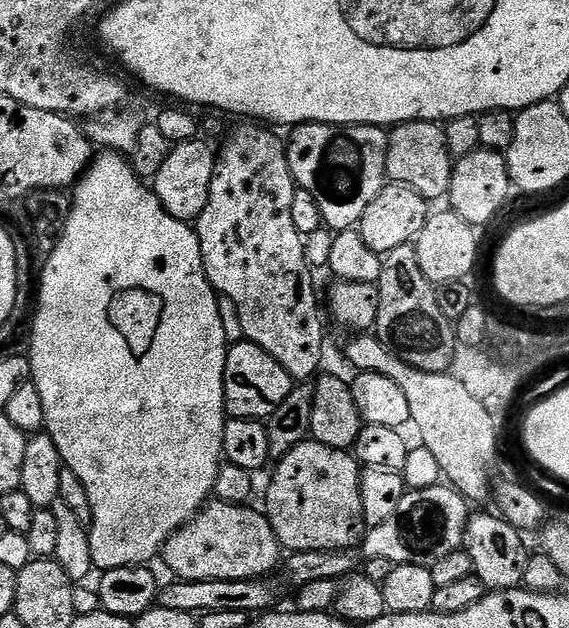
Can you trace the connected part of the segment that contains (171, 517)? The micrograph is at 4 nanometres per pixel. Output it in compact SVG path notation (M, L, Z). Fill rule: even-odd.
M111 150L101 151L88 165L88 171L76 181L70 196L71 212L67 222L63 223L63 233L56 241L56 249L43 261L44 273L38 276L40 309L32 324L30 341L31 381L38 386L38 395L42 397L42 406L46 409L44 428L47 435L54 438L54 446L58 446L64 467L82 478L82 486L86 486L86 494L90 494L90 554L93 565L100 570L131 564L144 566L152 562L148 560L155 556L157 559L163 553L166 541L209 503L215 493L218 470L224 460L224 371L230 345L226 329L222 326L222 314L218 314L218 293L204 269L202 246L195 227L171 216L156 197L155 191L144 184L147 183L136 173L133 161L127 155Z

